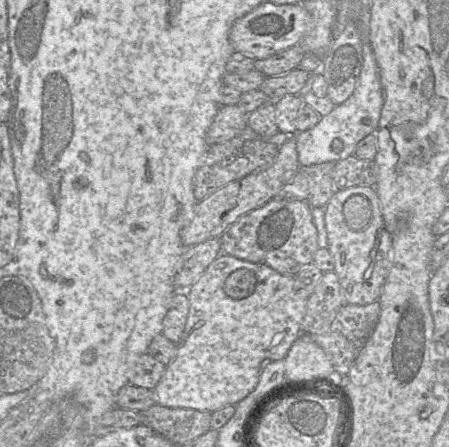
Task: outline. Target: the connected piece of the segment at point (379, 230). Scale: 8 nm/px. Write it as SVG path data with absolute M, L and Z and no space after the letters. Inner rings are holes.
M354 186L344 190L338 190L329 199L324 208L325 227L328 239L327 249L334 259L334 272L338 276L345 304L368 305L378 301L392 264L392 237L385 228L381 203L375 188L372 186ZM355 195L366 197L372 211L370 223L361 231L351 230L343 214L344 203ZM374 244L377 248L377 253L376 257L373 257L372 260L370 251ZM371 264L374 264L372 276L368 280L364 280L364 273Z

